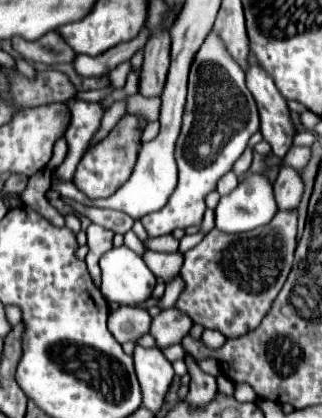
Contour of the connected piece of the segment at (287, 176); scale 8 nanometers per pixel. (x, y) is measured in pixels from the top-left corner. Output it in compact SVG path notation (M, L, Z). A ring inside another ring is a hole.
M283 167L273 183L273 191L279 211L291 211L293 207L297 207L303 193L303 181L299 179L299 171Z

